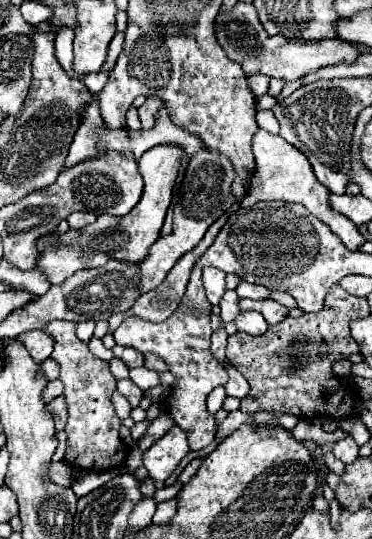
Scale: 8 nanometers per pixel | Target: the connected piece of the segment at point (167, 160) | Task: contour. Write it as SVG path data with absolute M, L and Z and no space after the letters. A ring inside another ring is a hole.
M156 146L142 154L138 160L138 170L144 178L144 194L140 202L130 210L126 216L108 216L102 214L94 224L90 224L86 230L76 232L70 230L66 234L50 234L46 238L38 240L40 248L40 260L38 270L44 272L52 284L62 284L66 278L70 278L74 272L84 268L100 268L108 260L120 260L128 264L142 264L148 256L150 246L160 238L160 228L166 218L166 210L172 202L172 190L180 168L180 156L184 152L176 146Z

